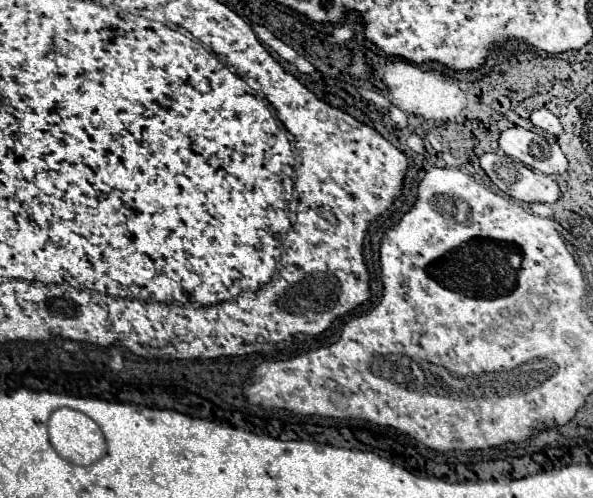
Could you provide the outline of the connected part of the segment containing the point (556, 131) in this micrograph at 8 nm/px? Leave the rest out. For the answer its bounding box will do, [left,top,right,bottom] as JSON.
[531,108,563,136]

